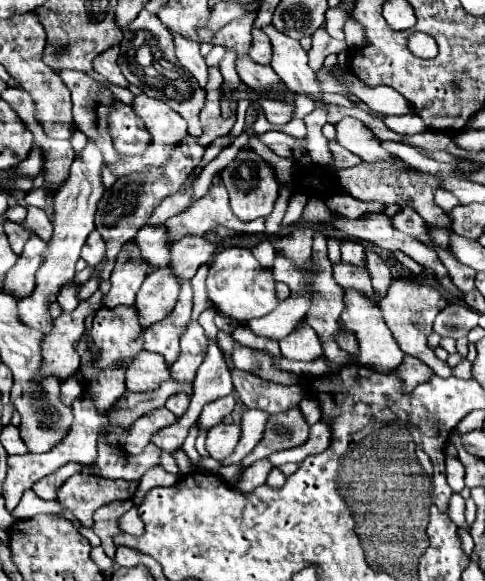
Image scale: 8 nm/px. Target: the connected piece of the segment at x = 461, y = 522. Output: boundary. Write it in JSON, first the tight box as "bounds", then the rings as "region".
{"bounds":[447,494,469,528],"region":[[[453,494],[453,496],[451,496],[447,514],[449,514],[449,518],[451,518],[459,528],[467,528],[467,526],[469,526],[469,524],[465,522],[465,500],[463,500],[459,494]]]}

